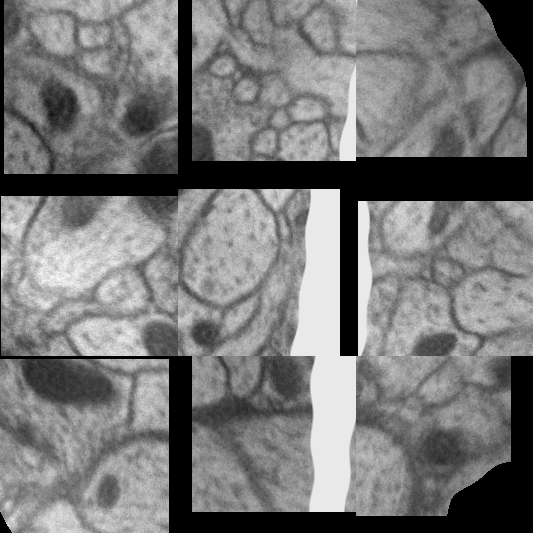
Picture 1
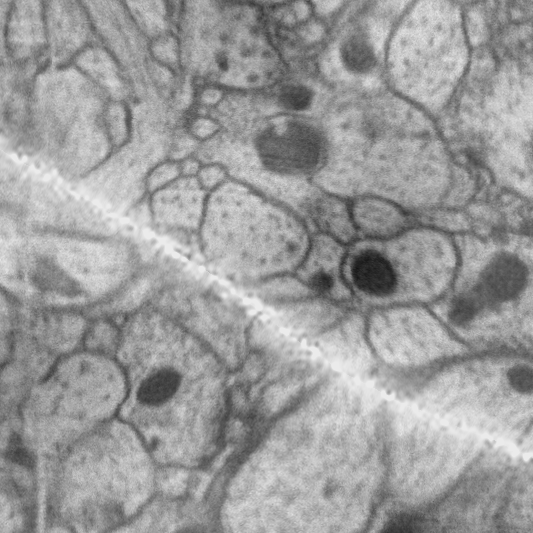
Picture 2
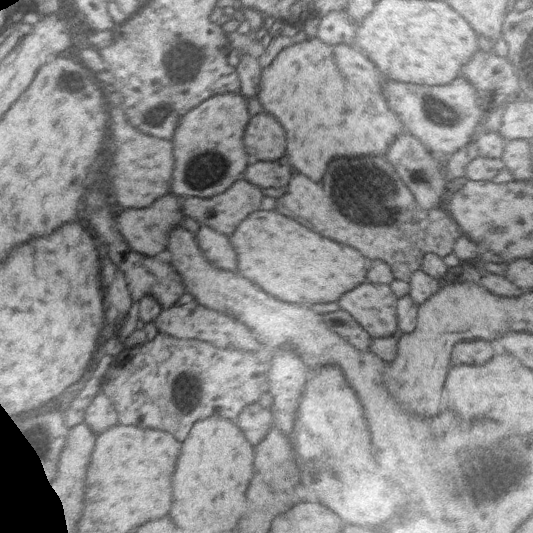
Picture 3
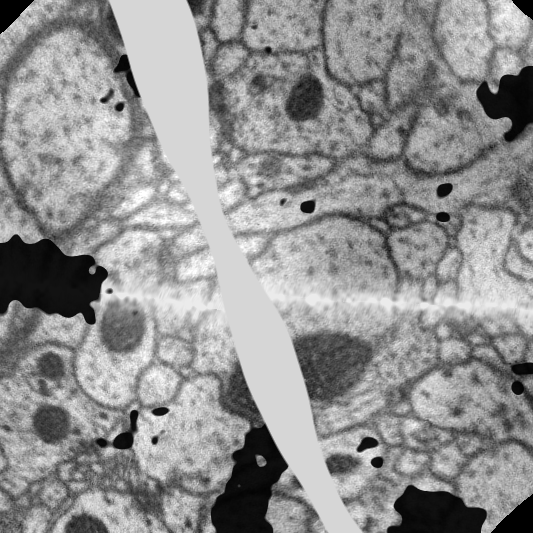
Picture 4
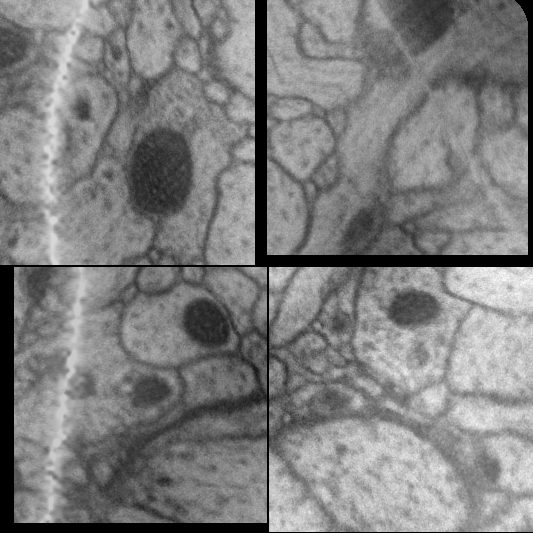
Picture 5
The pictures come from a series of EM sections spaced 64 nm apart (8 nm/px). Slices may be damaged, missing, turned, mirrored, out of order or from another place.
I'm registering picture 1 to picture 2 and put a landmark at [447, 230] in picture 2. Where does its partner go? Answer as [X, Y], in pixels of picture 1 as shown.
[67, 327]

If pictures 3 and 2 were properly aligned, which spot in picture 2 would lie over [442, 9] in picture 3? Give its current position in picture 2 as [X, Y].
[454, 12]

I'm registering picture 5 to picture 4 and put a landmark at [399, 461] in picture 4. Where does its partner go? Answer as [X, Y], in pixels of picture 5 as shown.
[91, 58]

